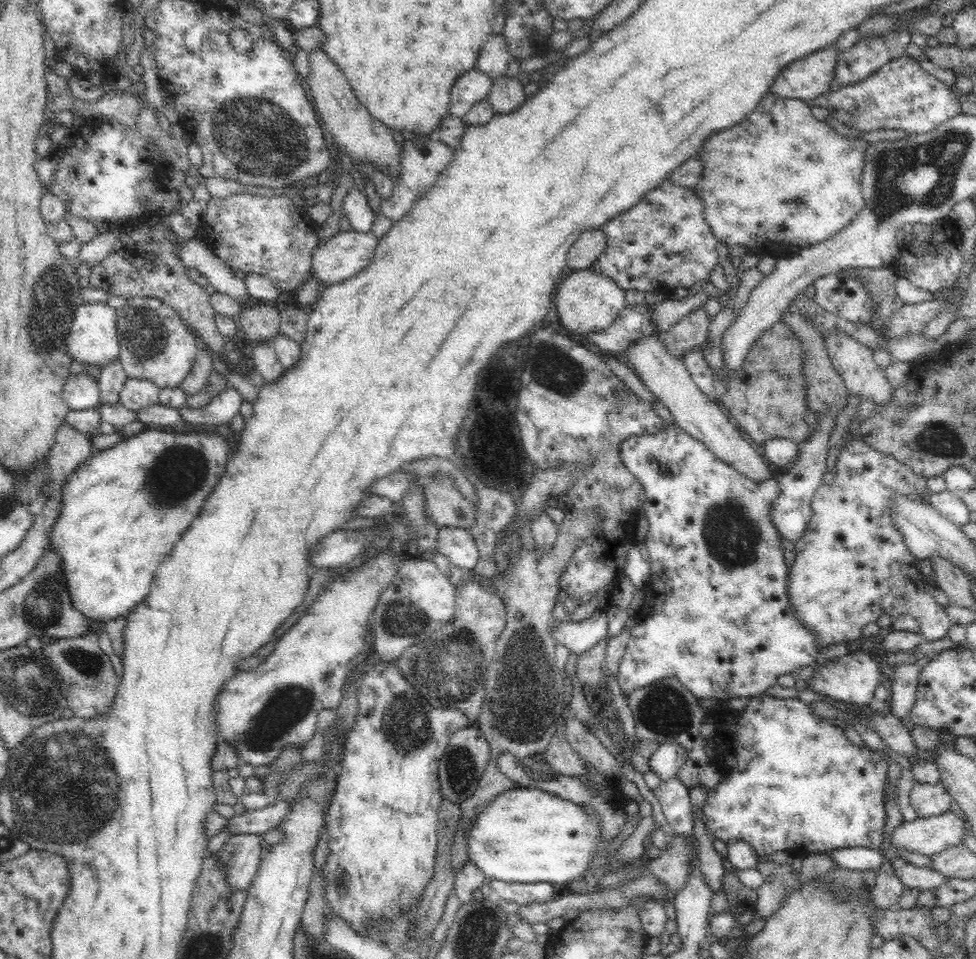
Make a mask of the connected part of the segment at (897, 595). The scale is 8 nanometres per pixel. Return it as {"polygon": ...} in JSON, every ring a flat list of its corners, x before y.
{"polygon":[[853,437,846,446,842,446,837,454,833,483,829,486,822,482,815,490,809,530,796,542,796,562,788,568,790,605,796,616,817,634,820,649,838,642,858,640,862,628,869,622,877,622,882,615,894,620,900,615,909,614,920,626,920,639,933,641,948,635,953,625,948,613,936,602,932,595,933,587,928,585,929,581,923,578,918,569,920,559,906,547,906,541,893,517,893,498,896,495,926,503,931,494,927,478,910,470,894,456,874,450,863,440]]}

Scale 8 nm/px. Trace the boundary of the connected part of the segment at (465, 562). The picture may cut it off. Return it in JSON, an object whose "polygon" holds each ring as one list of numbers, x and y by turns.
{"polygon":[[442,528,437,537,436,552,444,555,452,564,465,572,472,572,479,560,479,549,464,528]]}

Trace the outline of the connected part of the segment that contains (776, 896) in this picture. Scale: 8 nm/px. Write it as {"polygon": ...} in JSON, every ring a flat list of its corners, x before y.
{"polygon":[[773,861,758,862,757,870,763,876,764,883,757,889,757,901,754,907,758,915,766,918,780,908,788,892,801,884,800,870,786,863,780,864]]}

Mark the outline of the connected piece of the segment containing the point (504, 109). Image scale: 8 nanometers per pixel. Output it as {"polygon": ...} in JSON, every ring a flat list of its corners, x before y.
{"polygon":[[502,75,493,78,493,84,486,99,496,113,506,115,522,106,527,97,524,85,519,79]]}

